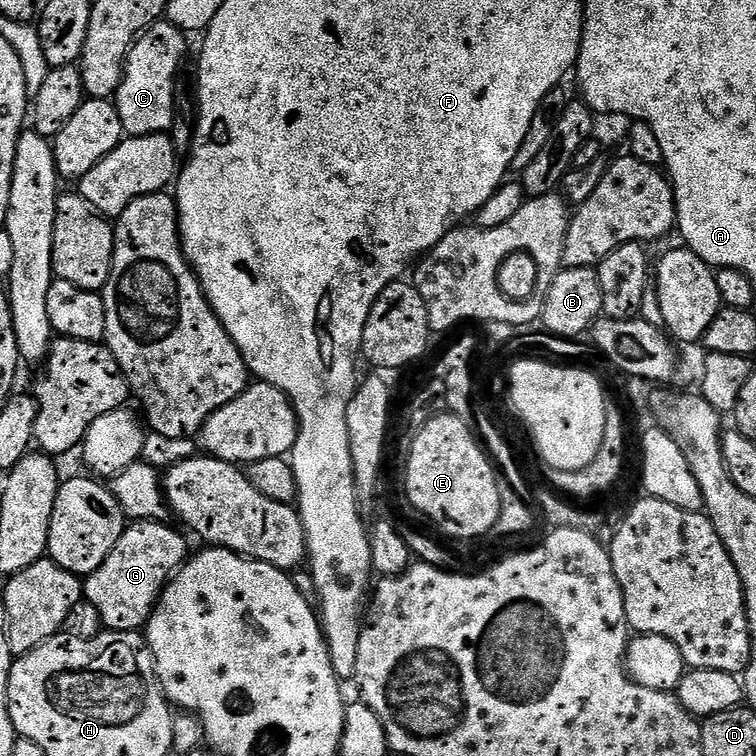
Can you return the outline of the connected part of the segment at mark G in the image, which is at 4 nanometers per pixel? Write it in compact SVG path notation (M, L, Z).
M137 520L125 527L122 538L110 550L106 562L83 581L83 599L92 603L105 629L135 632L147 625L168 581L180 571L190 555L185 533L159 520Z

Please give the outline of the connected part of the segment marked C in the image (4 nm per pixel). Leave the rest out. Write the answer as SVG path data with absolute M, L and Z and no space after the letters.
M157 22L136 38L136 43L128 52L128 61L124 63L122 86L118 86L114 103L118 110L118 118L122 118L122 126L128 136L149 136L159 132L167 133L176 117L176 86L180 72L180 63L188 52L185 33L167 22Z

